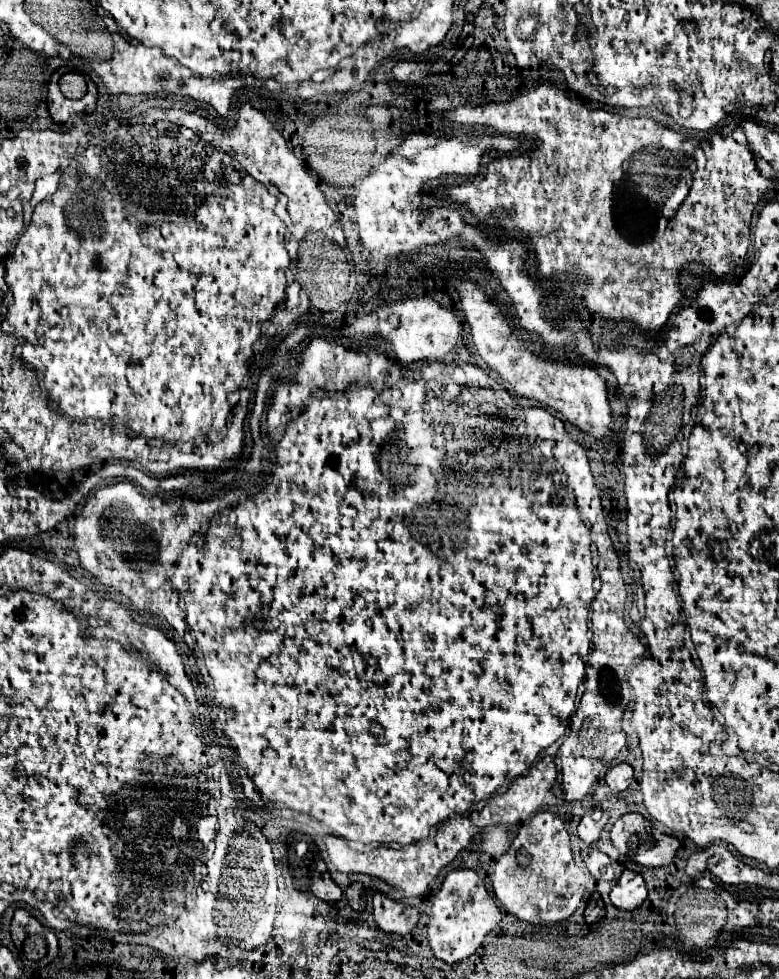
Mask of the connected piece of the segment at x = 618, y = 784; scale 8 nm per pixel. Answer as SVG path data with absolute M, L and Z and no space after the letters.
M618 763L606 773L606 783L614 793L624 791L632 781L632 767L628 763Z

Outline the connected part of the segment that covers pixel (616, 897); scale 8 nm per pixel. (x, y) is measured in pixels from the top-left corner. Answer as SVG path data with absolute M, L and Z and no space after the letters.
M626 869L618 883L614 885L614 889L610 891L610 901L618 907L618 909L626 909L626 911L634 911L636 907L640 907L648 897L648 889L644 885L644 879L640 873Z

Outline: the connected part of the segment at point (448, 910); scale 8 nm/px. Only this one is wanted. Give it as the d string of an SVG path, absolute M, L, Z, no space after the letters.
M454 869L442 881L440 891L434 895L432 919L428 925L428 943L434 955L446 963L456 963L470 957L484 941L484 937L498 927L502 913L496 901L488 895L478 873L472 869Z

